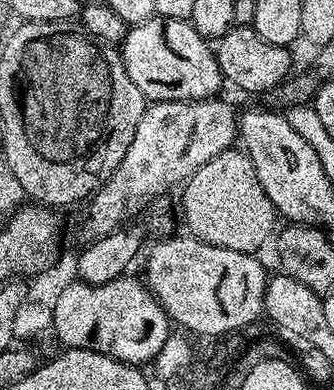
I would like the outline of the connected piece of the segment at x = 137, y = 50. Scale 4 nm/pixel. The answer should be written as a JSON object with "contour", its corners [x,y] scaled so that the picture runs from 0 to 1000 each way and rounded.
{"contour":[[[458,44],[413,67],[389,67],[356,110],[380,195],[449,262],[647,251],[665,236],[668,203],[641,121],[563,51]]]}

